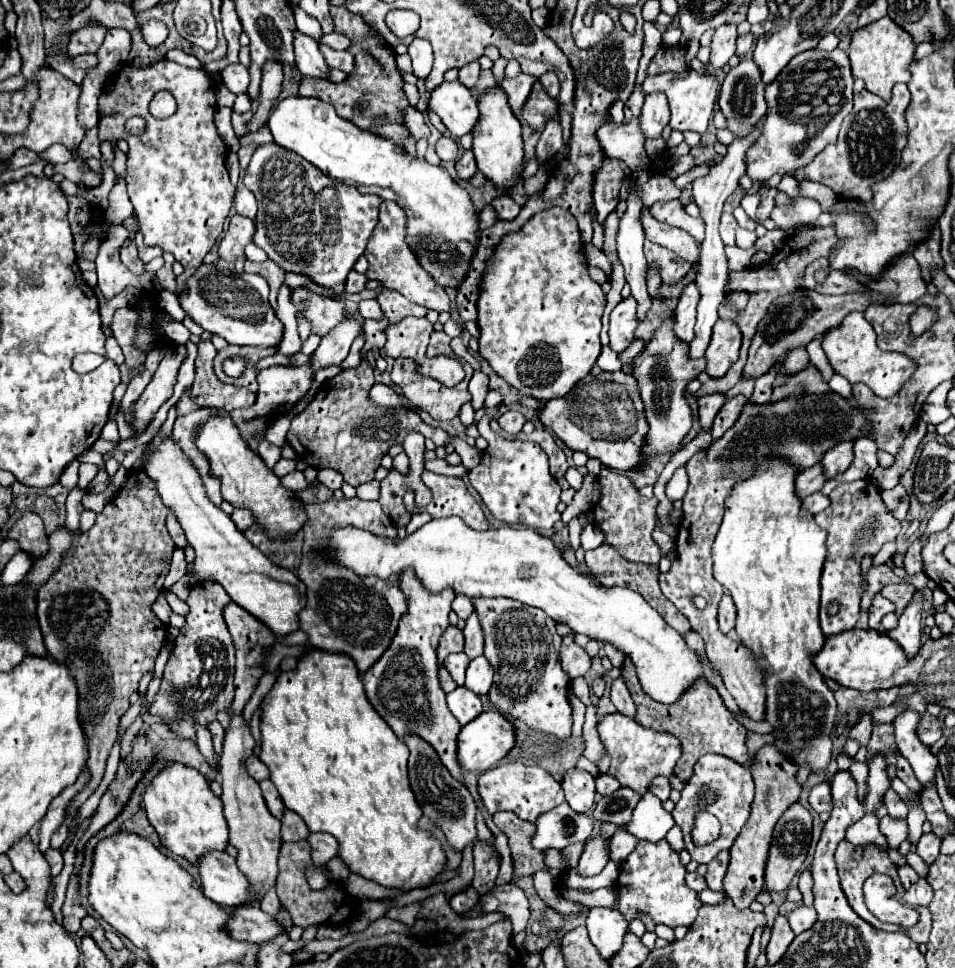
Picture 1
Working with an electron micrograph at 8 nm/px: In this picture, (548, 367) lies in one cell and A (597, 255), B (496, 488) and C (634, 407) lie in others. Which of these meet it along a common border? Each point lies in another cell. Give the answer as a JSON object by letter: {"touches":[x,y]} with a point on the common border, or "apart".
{"A":{"touches":[585,255]},"B":"apart","C":{"touches":[568,391]}}

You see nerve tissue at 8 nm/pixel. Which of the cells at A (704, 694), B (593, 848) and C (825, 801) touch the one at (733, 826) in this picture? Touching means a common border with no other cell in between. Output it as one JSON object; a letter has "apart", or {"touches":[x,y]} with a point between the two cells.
{"A":{"touches":[715,753]},"B":"apart","C":"apart"}

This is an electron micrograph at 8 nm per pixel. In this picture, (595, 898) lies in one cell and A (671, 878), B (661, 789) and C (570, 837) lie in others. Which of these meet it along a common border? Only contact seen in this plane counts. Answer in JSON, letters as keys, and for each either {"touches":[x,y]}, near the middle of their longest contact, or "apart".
{"A":{"touches":[616,895]},"B":"apart","C":"apart"}

